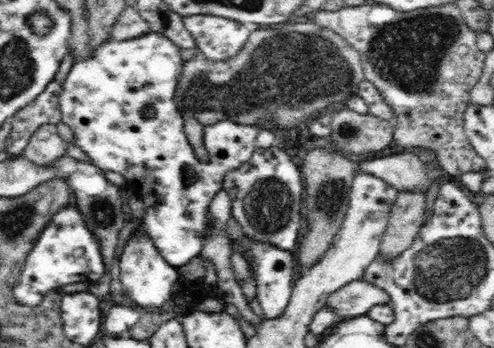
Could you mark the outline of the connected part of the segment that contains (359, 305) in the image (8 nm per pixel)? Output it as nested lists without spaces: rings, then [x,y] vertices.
[[[355,280],[327,297],[325,306],[333,308],[339,319],[366,315],[373,305],[389,304],[385,290],[365,280]]]

